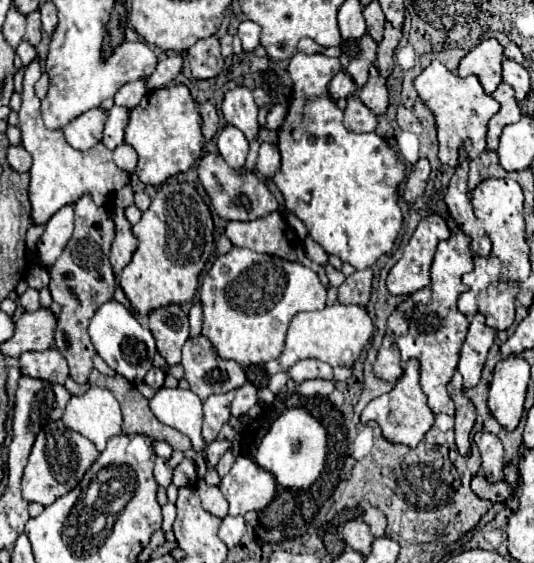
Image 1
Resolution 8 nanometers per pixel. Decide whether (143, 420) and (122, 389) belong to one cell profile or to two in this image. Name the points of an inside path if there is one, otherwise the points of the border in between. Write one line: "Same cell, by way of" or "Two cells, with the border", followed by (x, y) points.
Same cell, by way of (135, 404)

